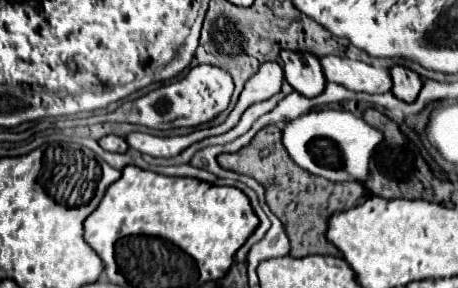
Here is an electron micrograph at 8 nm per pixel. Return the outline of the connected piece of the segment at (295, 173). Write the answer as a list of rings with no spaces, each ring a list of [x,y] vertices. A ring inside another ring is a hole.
[[[267,126],[267,128],[259,130],[257,136],[251,140],[251,144],[241,148],[235,154],[221,154],[219,164],[225,170],[233,170],[233,172],[251,176],[259,184],[265,186],[267,204],[269,204],[271,212],[275,216],[279,216],[279,220],[283,220],[283,224],[287,228],[287,236],[291,240],[291,256],[295,256],[295,258],[303,258],[309,254],[343,256],[341,250],[327,240],[327,236],[325,236],[327,224],[329,224],[331,214],[335,214],[339,210],[349,210],[349,208],[357,206],[357,202],[363,200],[363,196],[367,194],[363,184],[359,184],[359,182],[339,184],[339,182],[323,180],[319,176],[311,176],[309,172],[303,172],[303,168],[299,168],[287,156],[287,150],[283,148],[283,142],[281,142],[279,126]],[[287,210],[291,210],[295,214],[293,224],[287,220]]]

